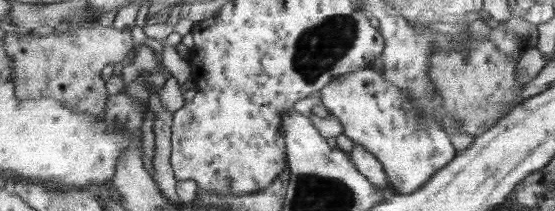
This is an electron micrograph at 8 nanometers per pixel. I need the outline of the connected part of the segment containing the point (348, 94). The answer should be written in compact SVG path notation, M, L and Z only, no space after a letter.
M367 66L365 69L349 73L348 75L340 76L339 78L332 80L327 87L321 90L320 96L324 105L341 121L341 124L344 128L344 134L348 136L354 143L363 145L384 164L385 172L390 176L389 180L391 181L396 194L409 195L413 194L417 190L420 190L424 184L428 184L436 172L439 172L441 169L444 169L446 166L448 166L448 164L457 156L457 150L455 150L455 146L453 146L453 140L451 140L451 134L447 134L447 132L443 130L443 124L441 124L441 118L445 115L445 112L437 112L435 108L435 104L442 104L444 102L444 96L440 94L439 91L434 95L425 94L419 98L411 98L407 91L404 91L397 85L390 83L381 71L369 68L369 66Z

